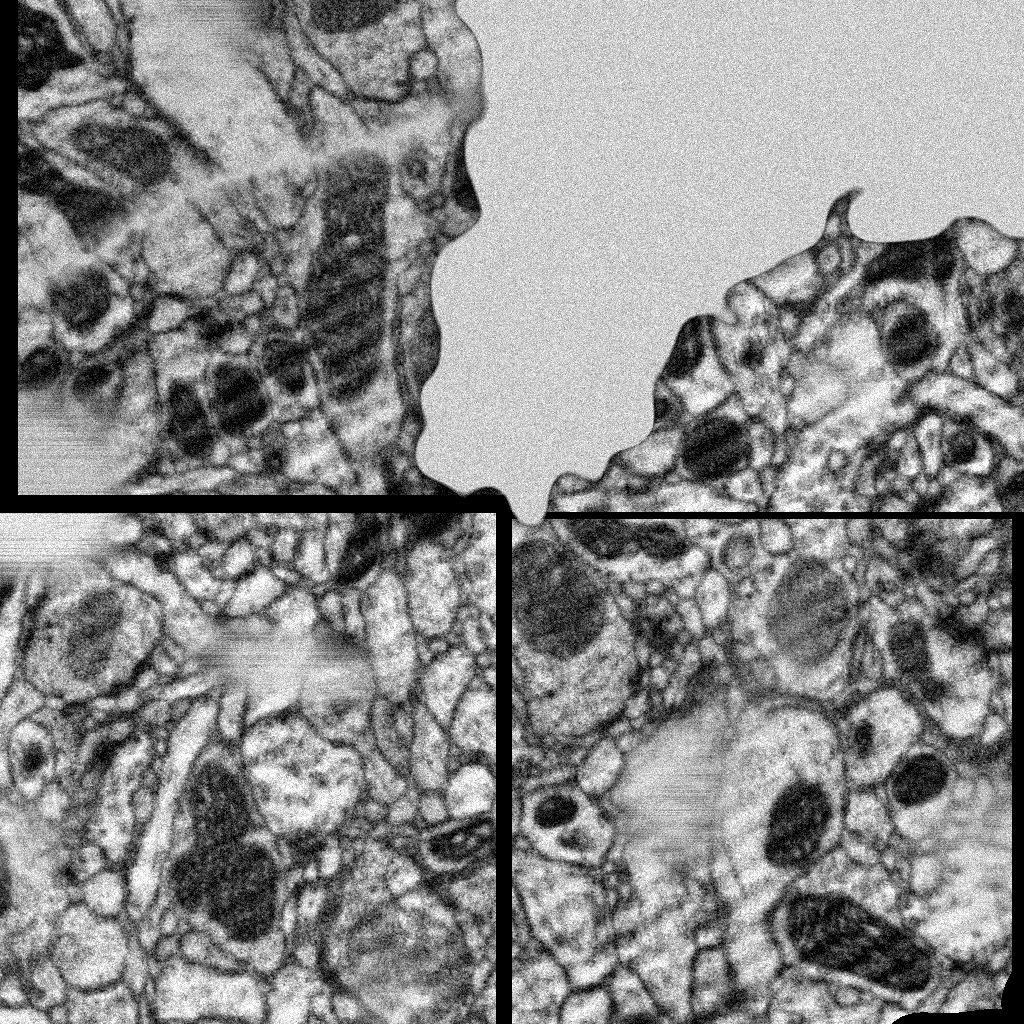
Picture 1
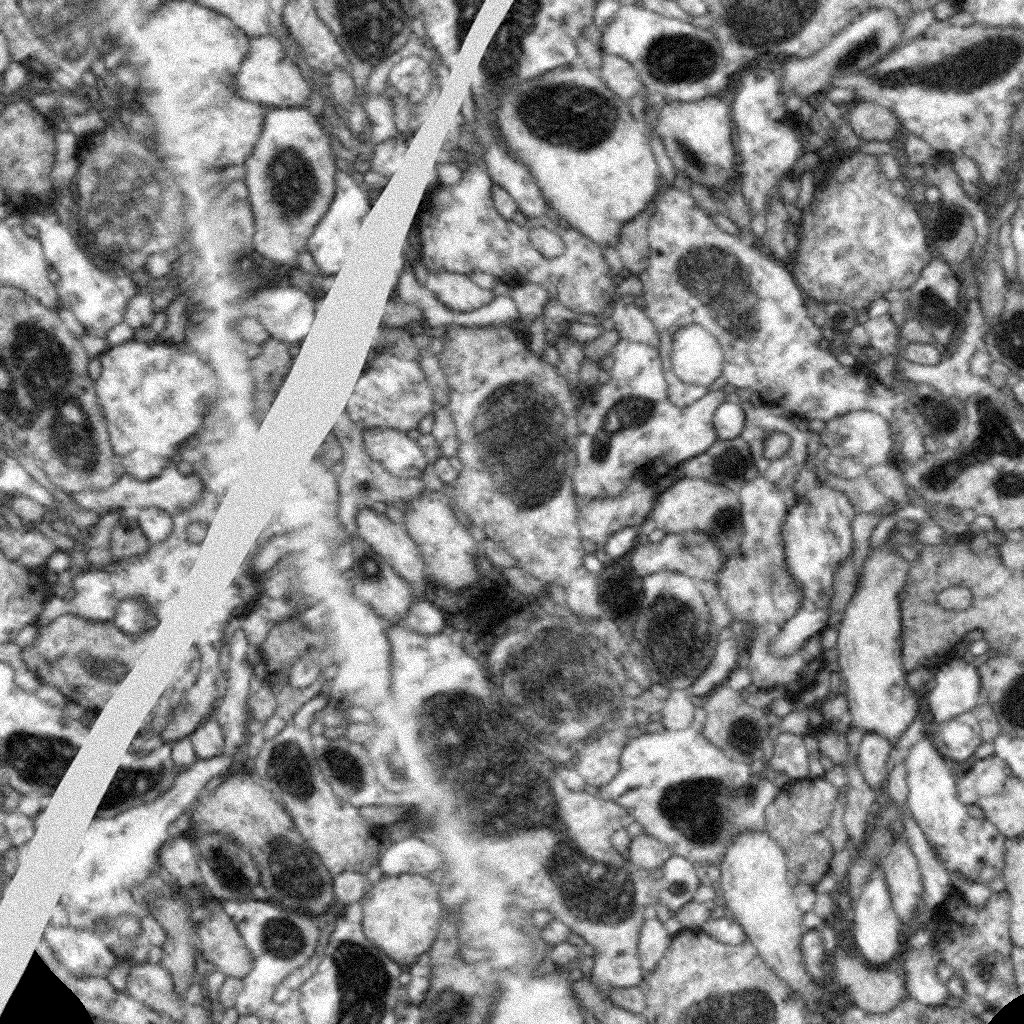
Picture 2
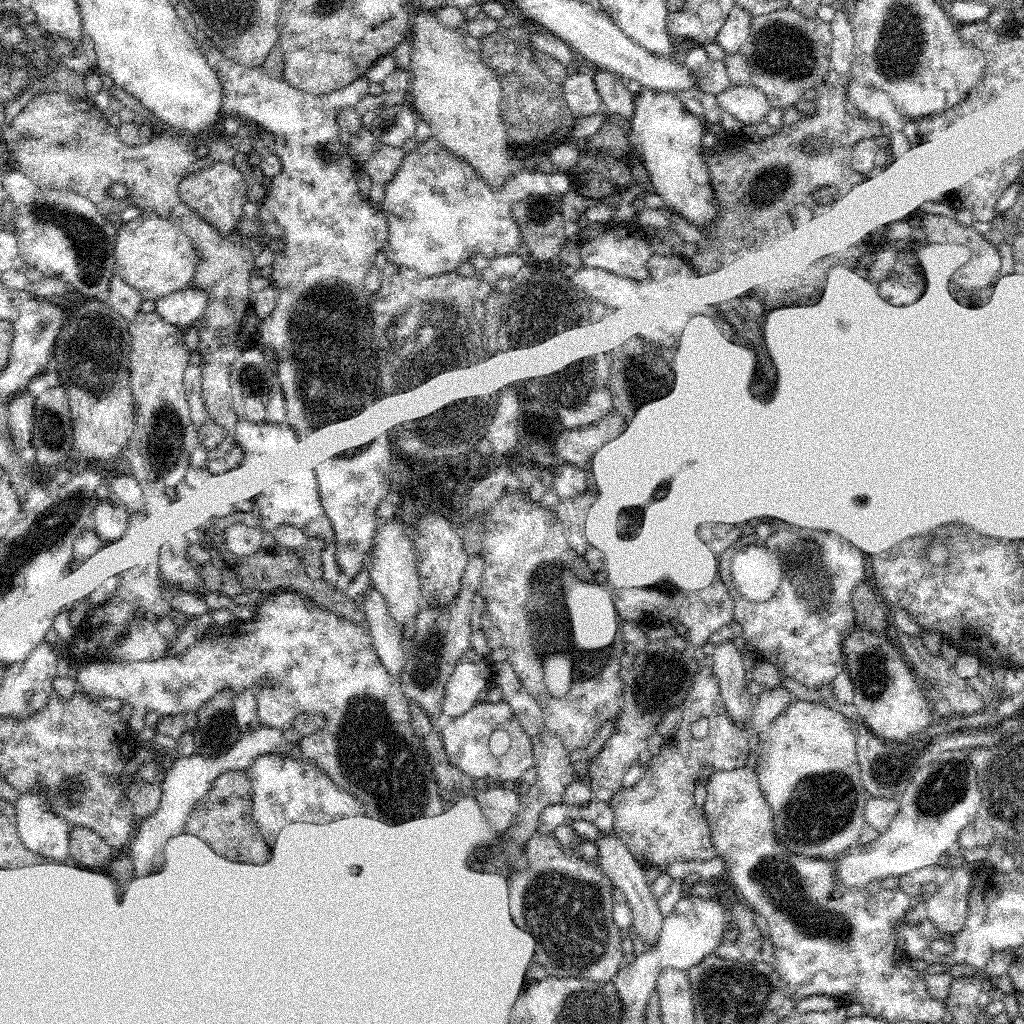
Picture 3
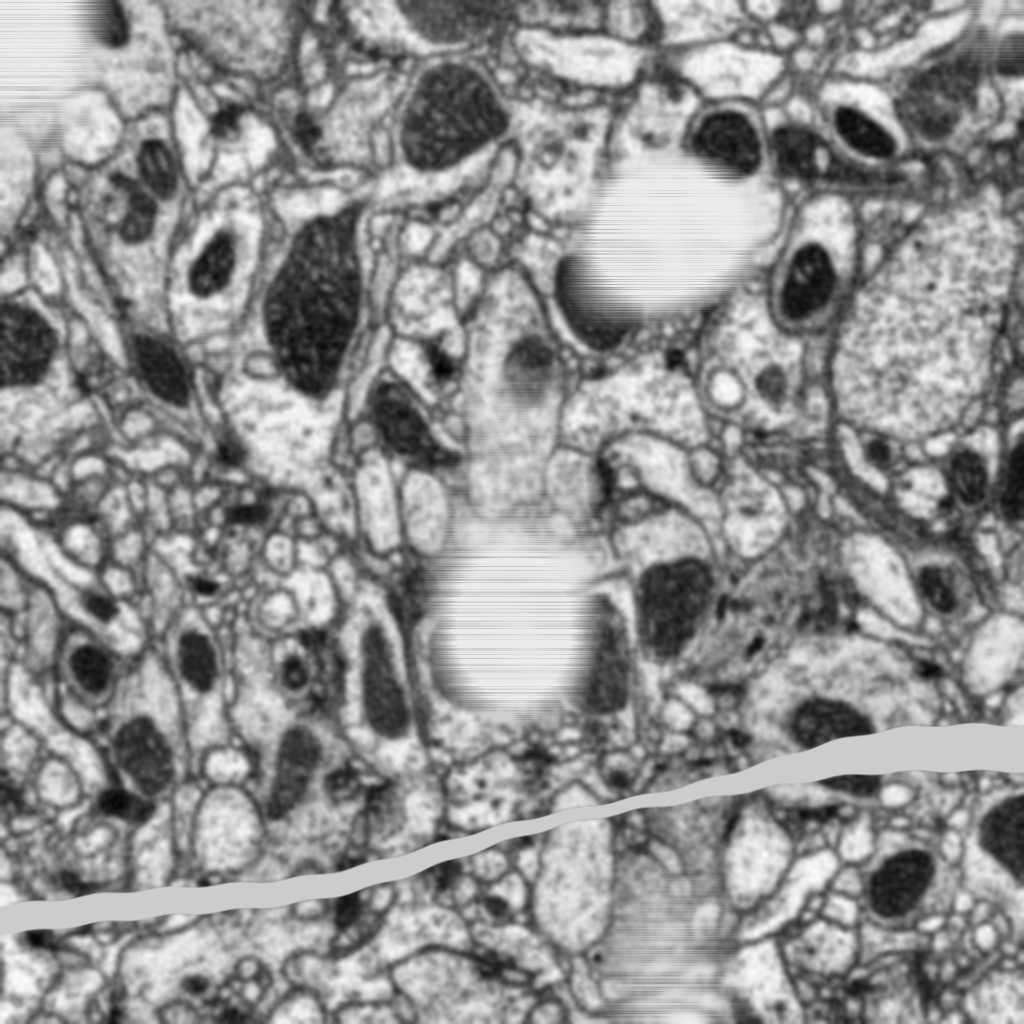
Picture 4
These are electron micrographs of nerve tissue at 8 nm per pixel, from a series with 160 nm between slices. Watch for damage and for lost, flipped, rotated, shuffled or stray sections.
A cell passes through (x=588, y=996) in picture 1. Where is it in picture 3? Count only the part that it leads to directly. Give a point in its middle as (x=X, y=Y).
(x=695, y=928)

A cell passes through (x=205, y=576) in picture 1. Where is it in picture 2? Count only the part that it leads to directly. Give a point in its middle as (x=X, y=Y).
(x=231, y=714)

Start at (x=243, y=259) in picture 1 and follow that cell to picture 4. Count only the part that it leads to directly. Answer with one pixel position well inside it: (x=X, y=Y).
(x=228, y=765)

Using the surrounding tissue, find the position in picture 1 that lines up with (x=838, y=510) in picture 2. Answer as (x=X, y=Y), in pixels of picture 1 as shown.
(x=767, y=341)

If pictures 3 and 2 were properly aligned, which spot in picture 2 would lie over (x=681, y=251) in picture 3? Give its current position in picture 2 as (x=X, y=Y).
(x=825, y=613)

